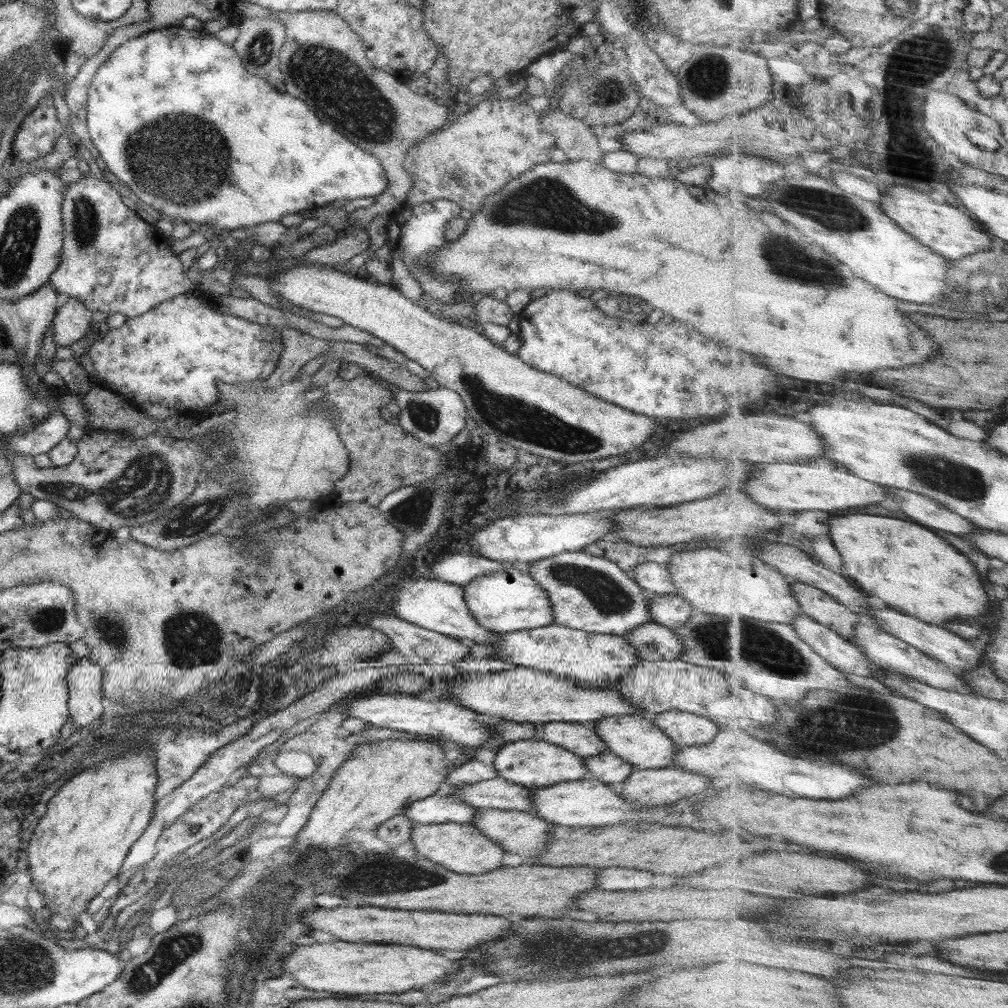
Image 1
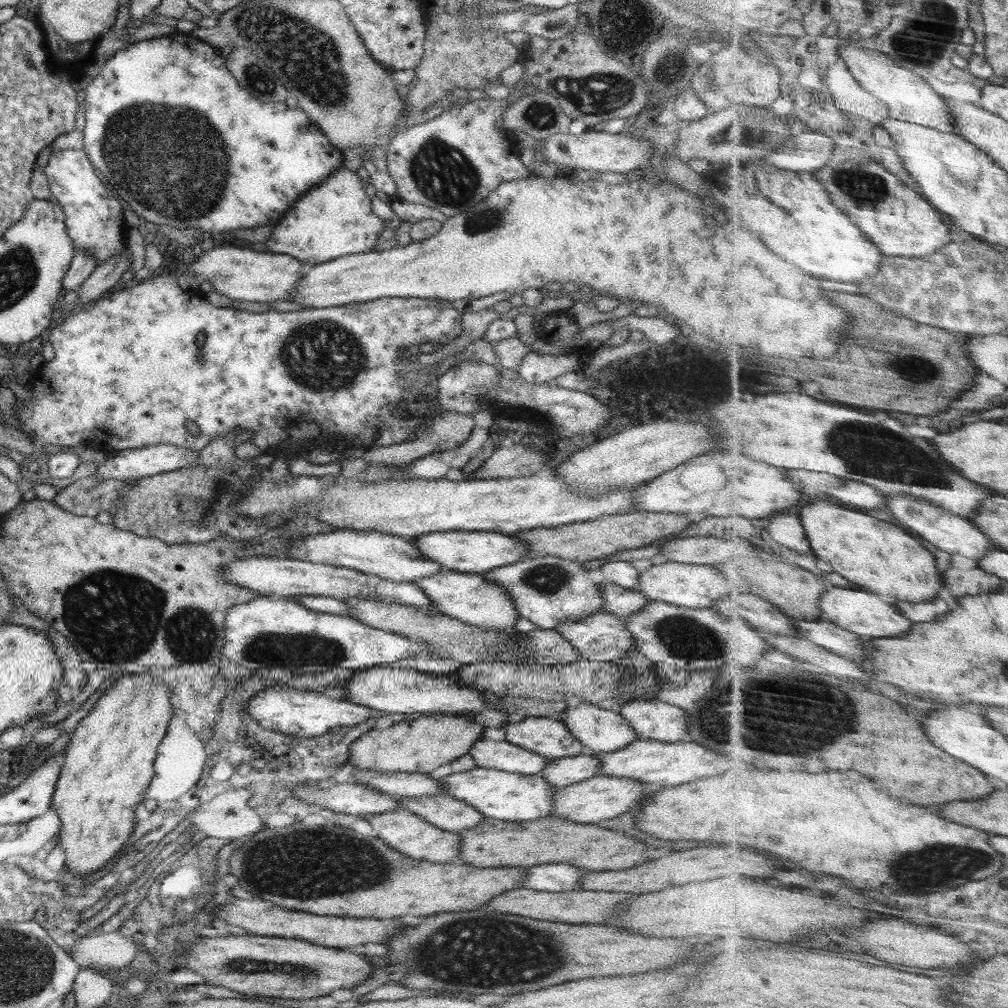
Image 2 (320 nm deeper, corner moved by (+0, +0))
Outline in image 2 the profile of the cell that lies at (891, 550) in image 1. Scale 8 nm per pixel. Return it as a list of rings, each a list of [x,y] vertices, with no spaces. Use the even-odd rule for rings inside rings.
[[[816,502],[816,504],[806,506],[802,510],[801,519],[805,529],[808,530],[813,554],[816,555],[822,566],[849,579],[852,583],[858,583],[863,588],[868,588],[891,600],[912,602],[928,602],[938,597],[938,592],[944,587],[943,573],[938,568],[936,555],[928,548],[924,548],[924,544],[920,540],[916,540],[912,534],[898,528],[894,523],[884,522],[866,512],[848,510],[848,508],[832,504],[832,502]]]

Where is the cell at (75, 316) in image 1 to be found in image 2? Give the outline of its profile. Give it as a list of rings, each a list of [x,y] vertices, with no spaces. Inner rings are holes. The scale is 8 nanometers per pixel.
[[[114,255],[97,264],[88,279],[80,285],[78,290],[79,307],[84,308],[88,304],[92,304],[96,299],[102,297],[104,292],[114,288],[128,270],[134,270],[133,264],[124,255]]]

